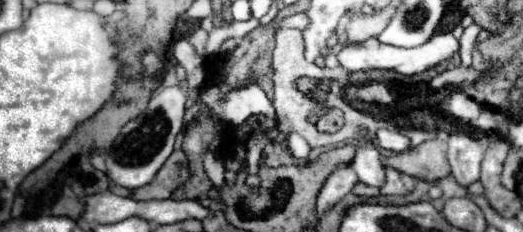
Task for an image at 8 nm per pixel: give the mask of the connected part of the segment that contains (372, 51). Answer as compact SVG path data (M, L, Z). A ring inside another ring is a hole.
M436 33L432 35L432 39L428 39L424 45L420 47L412 47L412 49L402 49L402 47L394 47L394 45L384 45L380 43L376 37L370 37L366 41L360 43L350 43L344 45L336 57L340 61L340 65L348 71L348 73L356 73L356 71L374 71L374 69L392 69L396 73L402 75L414 75L414 73L422 73L424 69L430 69L438 63L442 63L444 59L452 57L454 51L458 51L458 39L452 33Z

